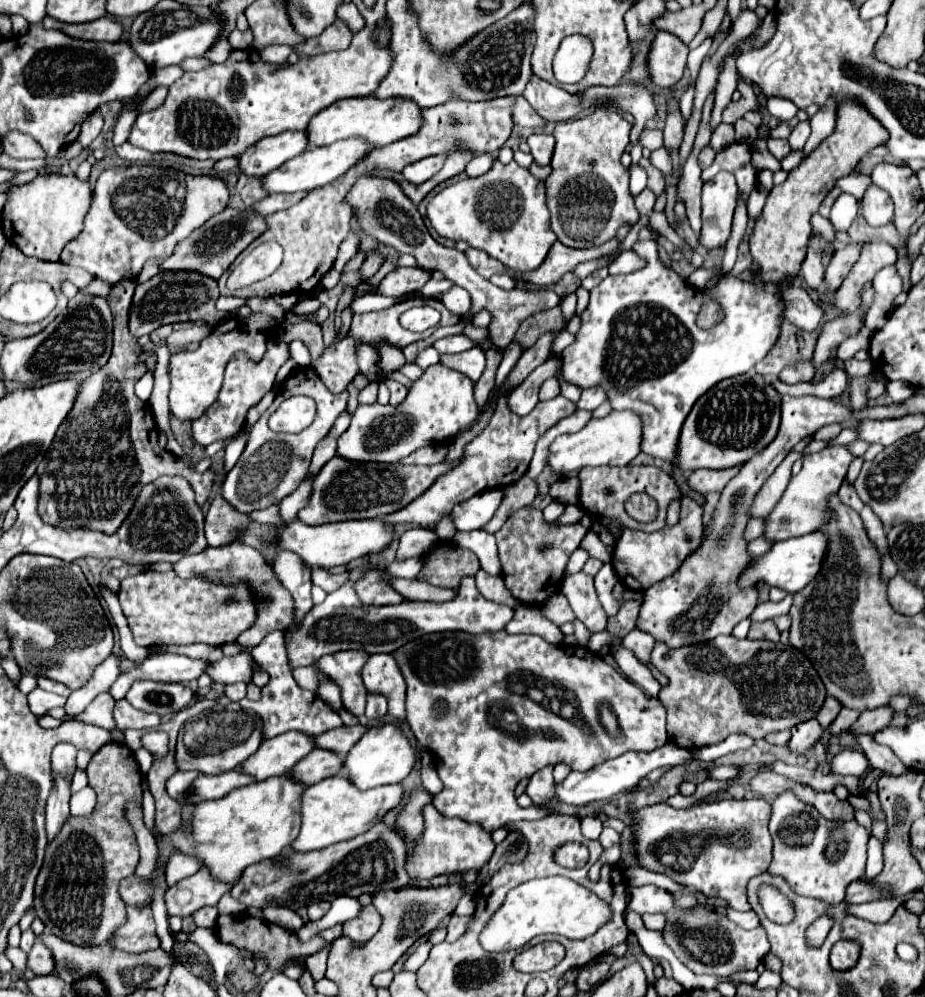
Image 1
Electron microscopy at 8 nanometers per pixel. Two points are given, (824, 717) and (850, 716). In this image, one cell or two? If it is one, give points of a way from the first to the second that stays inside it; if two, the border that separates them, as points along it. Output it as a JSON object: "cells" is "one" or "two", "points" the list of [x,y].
{"cells":"two","points":[[827,729],[836,719],[841,707]]}

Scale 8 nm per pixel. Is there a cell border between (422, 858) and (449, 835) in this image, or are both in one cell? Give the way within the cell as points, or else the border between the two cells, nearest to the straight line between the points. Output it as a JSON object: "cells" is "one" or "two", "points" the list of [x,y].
{"cells":"one","points":[[430,839]]}

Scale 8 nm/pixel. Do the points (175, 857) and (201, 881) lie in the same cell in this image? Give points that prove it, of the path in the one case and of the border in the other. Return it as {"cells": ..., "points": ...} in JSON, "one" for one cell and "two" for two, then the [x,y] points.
{"cells":"two","points":[[168,886],[173,886],[182,878],[193,876],[203,867]]}

